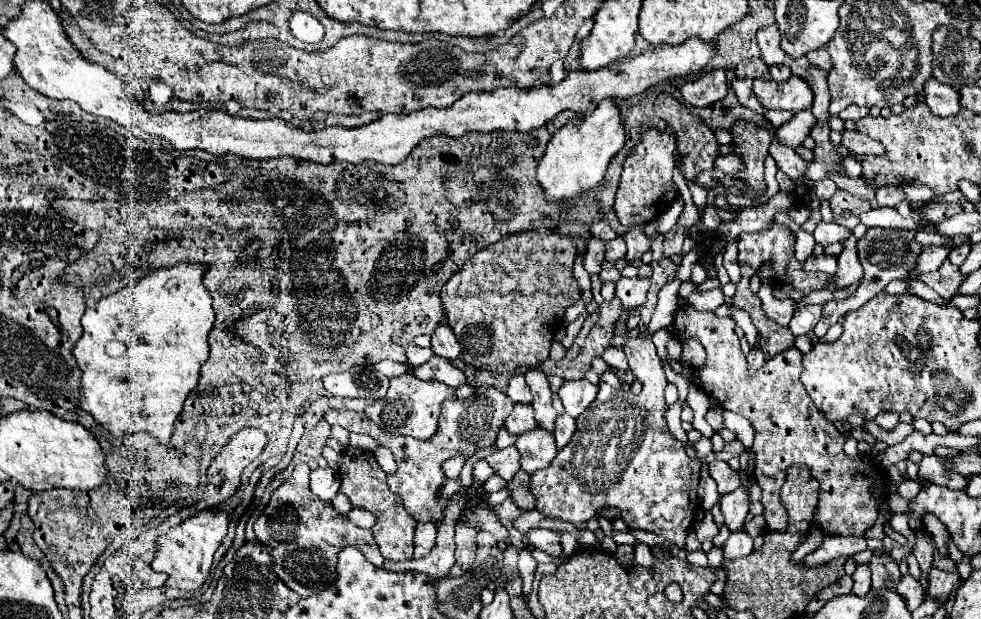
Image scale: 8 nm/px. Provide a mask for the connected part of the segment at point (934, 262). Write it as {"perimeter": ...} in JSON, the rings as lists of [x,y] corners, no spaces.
{"perimeter":[[[934,245],[922,247],[920,261],[916,261],[916,269],[912,273],[908,273],[908,281],[914,281],[914,279],[918,279],[924,273],[940,269],[940,265],[948,257],[948,253],[950,253],[950,249],[946,249],[946,247],[934,247]]]}

